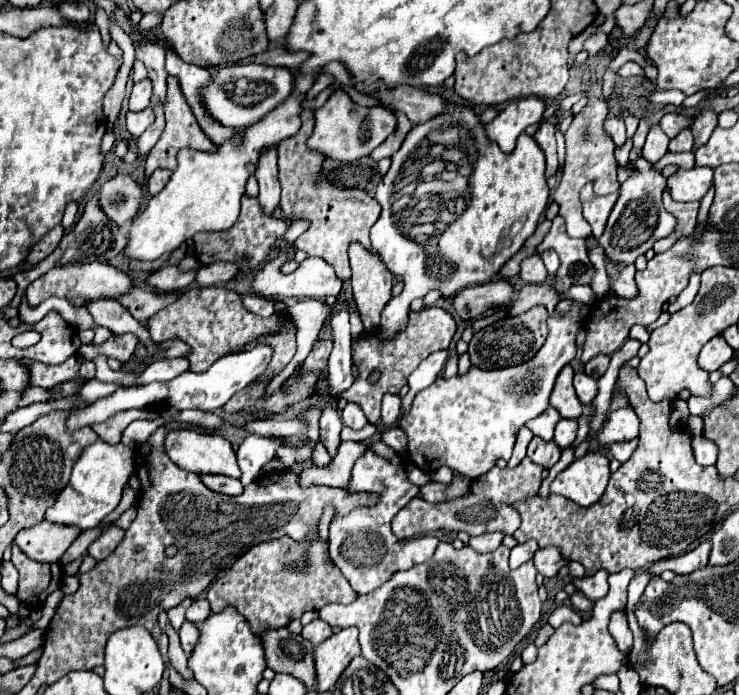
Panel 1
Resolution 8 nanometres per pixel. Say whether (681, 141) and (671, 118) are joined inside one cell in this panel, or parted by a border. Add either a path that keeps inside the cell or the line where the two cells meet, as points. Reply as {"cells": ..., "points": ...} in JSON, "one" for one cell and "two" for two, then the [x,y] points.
{"cells":"two","points":[[671,140],[674,137],[676,137],[678,133],[681,133],[682,129],[691,126]]}

